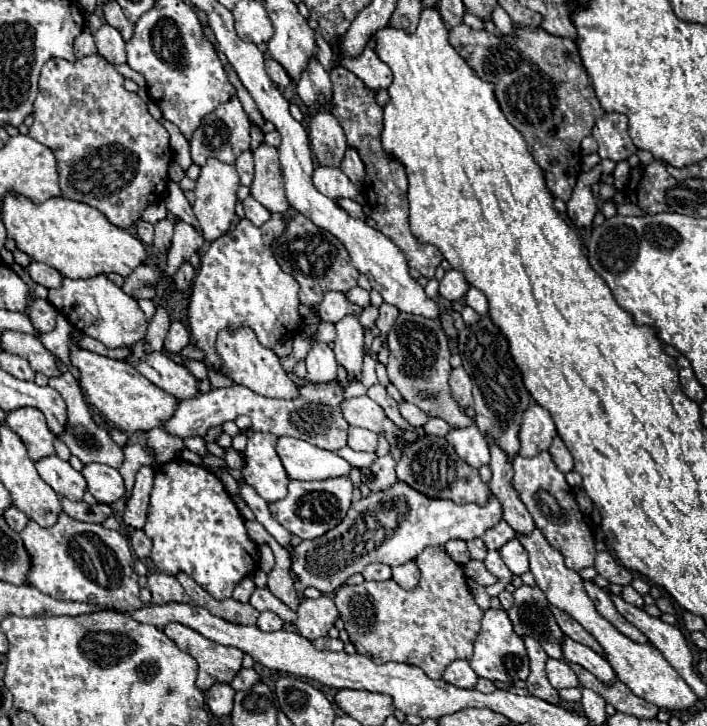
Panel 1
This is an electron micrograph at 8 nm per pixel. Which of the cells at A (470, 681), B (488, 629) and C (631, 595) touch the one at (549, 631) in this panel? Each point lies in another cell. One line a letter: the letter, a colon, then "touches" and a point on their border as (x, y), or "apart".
A: apart
B: touches (512, 625)
C: apart

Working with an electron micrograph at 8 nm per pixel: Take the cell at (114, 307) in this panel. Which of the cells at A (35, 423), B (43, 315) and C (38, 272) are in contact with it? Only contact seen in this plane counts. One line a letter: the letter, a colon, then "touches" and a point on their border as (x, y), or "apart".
A: apart
B: touches (52, 305)
C: touches (58, 287)

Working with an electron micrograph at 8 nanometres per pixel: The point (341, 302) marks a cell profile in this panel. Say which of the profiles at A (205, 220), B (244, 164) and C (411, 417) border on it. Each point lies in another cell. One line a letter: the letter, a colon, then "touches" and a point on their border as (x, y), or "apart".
A: apart
B: apart
C: apart

